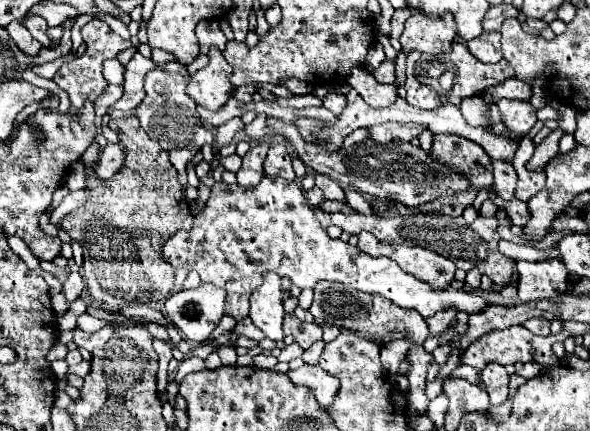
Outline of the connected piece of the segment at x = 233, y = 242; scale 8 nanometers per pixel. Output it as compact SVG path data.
M264 177L256 187L216 183L210 189L206 209L194 219L192 229L178 231L162 247L162 259L184 271L196 271L202 283L226 289L226 315L242 321L248 317L248 297L260 285L264 273L274 271L288 277L300 289L314 289L322 279L342 281L350 289L380 293L404 309L414 309L422 317L456 307L458 311L478 313L488 303L462 289L432 289L426 281L402 271L388 257L370 257L342 239L330 239L300 185L282 177Z

